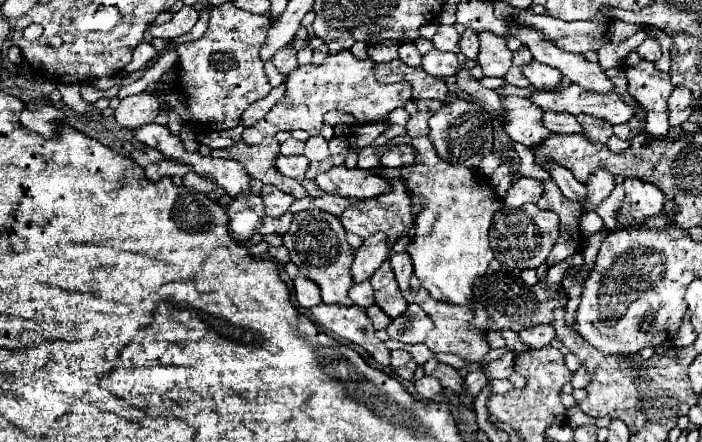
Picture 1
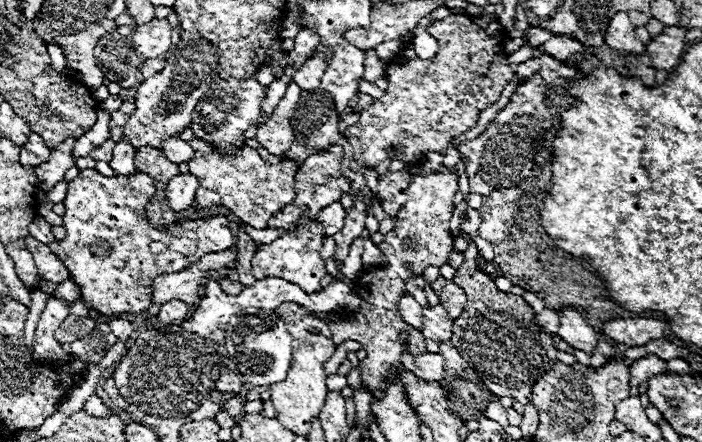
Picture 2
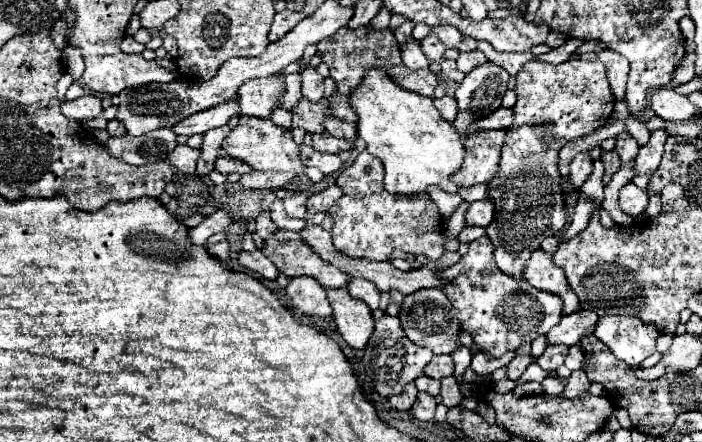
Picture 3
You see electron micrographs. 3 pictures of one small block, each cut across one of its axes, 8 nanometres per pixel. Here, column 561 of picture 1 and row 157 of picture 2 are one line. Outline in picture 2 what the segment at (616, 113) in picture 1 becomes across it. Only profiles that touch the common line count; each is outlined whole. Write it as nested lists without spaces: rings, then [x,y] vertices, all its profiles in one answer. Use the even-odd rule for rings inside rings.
[[[106,140],[104,144],[100,144],[98,148],[94,148],[94,152],[90,152],[90,158],[94,158],[96,162],[98,160],[104,160],[104,162],[110,162],[112,160],[112,150],[114,150],[114,140]]]

